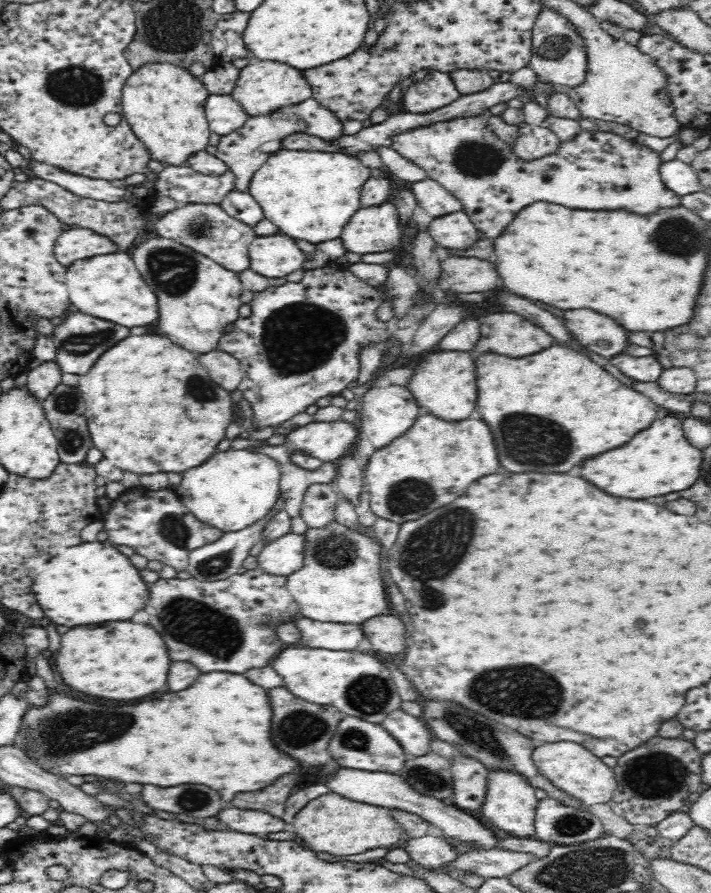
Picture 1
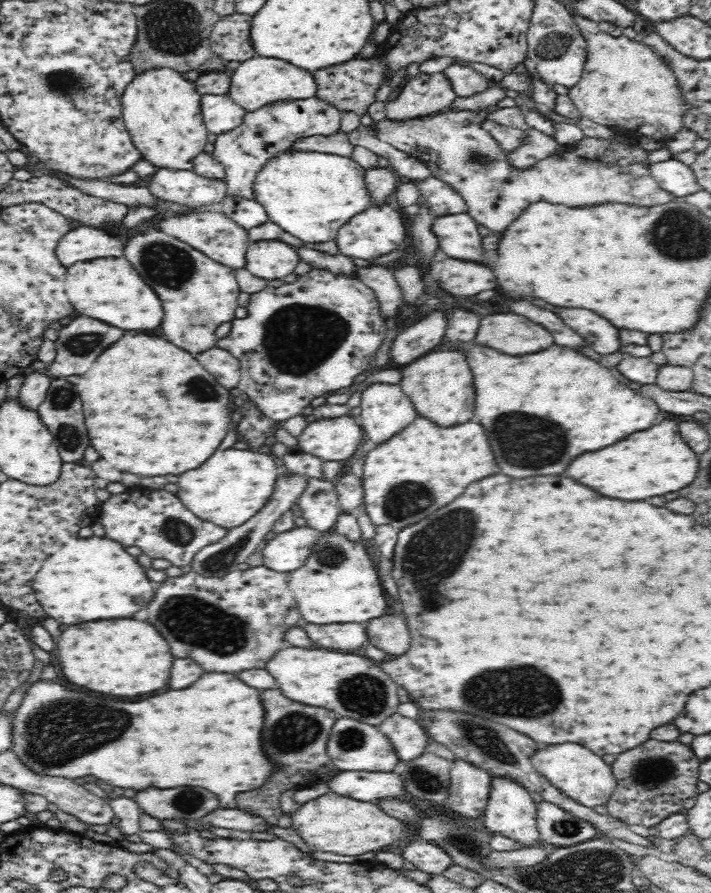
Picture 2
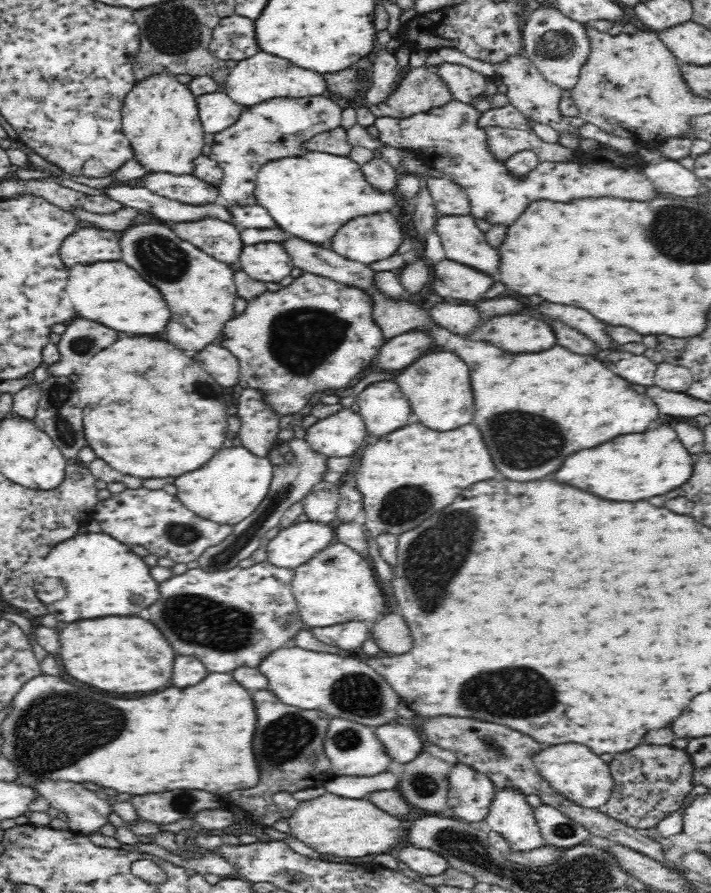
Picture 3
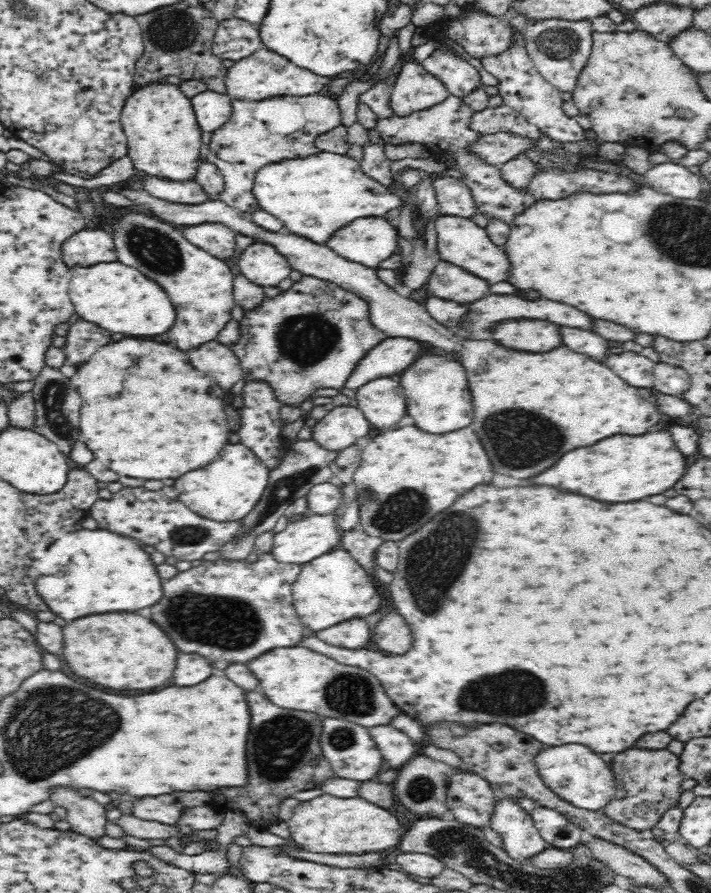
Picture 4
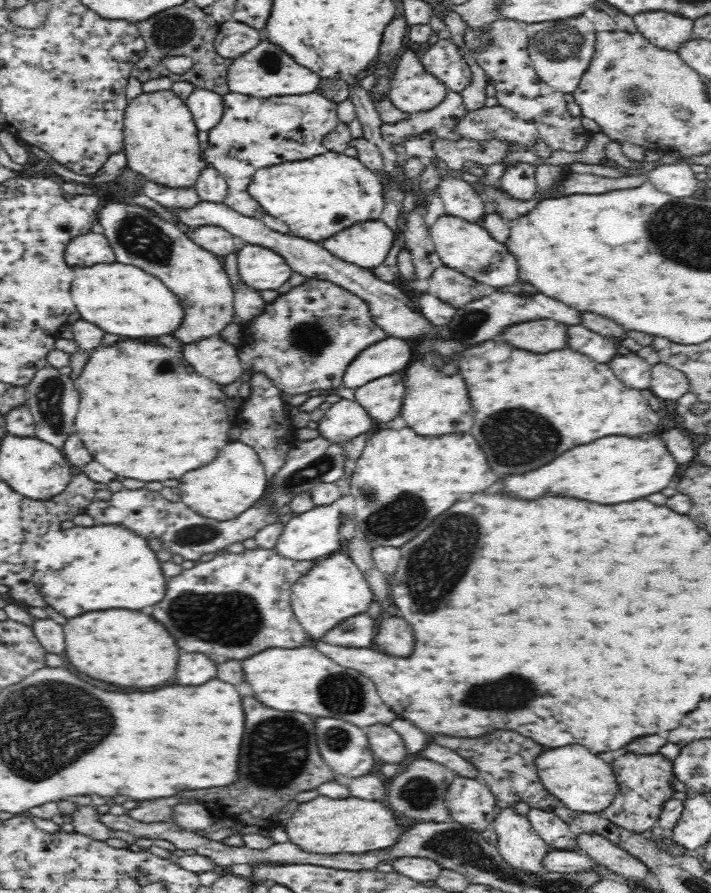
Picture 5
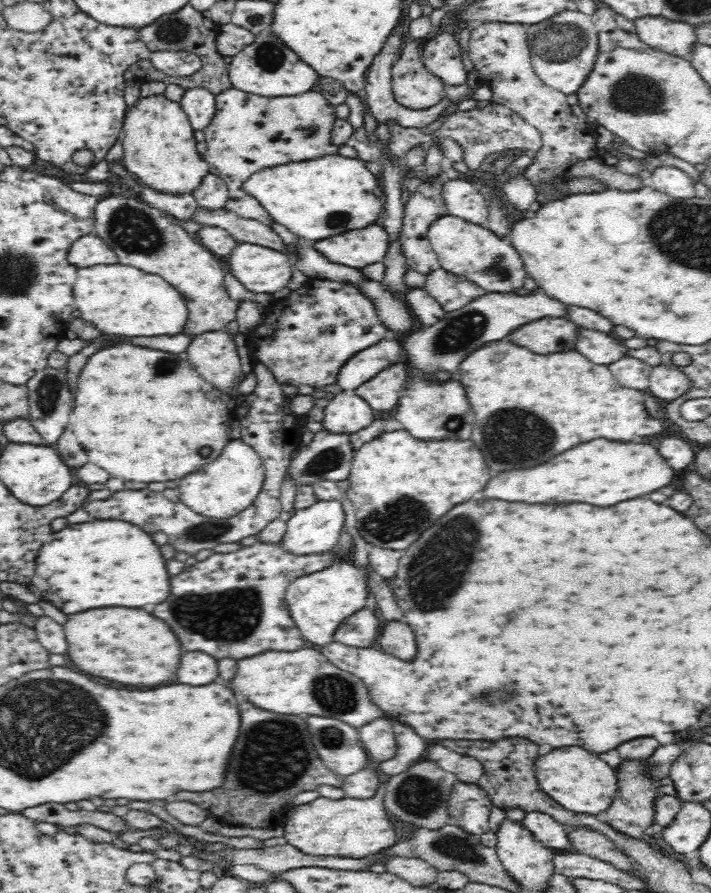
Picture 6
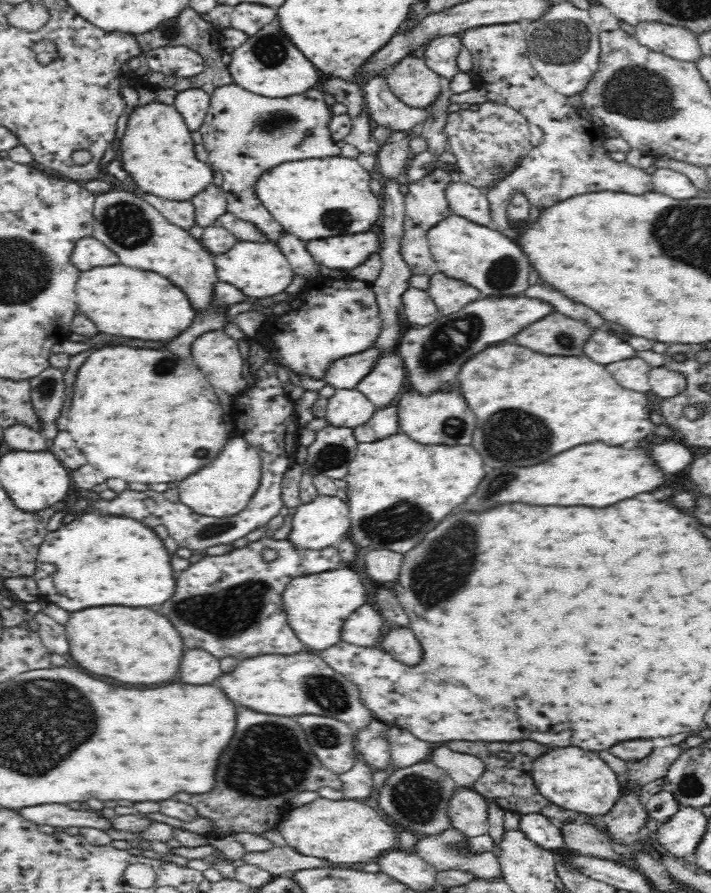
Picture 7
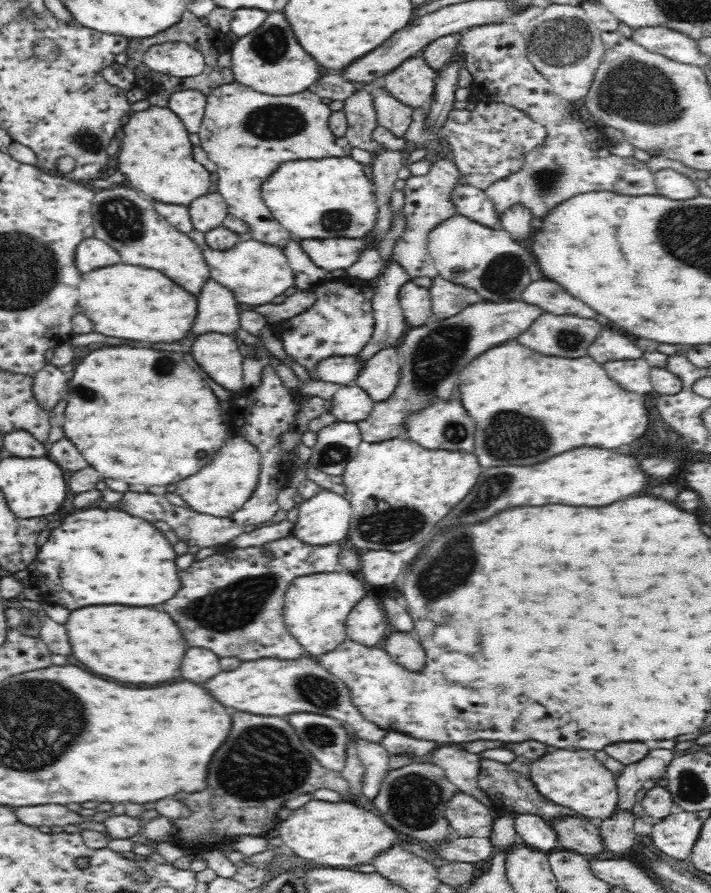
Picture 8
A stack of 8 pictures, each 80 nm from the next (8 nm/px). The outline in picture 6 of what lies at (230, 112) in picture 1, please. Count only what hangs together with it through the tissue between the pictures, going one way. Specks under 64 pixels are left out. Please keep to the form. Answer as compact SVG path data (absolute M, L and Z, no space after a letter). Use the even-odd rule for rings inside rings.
M205 88L186 89L178 103L187 122L195 131L205 129L214 118L214 94Z

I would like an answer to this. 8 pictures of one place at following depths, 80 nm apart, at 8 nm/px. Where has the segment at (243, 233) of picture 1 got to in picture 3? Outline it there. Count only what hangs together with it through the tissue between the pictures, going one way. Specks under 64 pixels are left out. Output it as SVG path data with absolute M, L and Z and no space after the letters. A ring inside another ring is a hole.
M202 218L196 222L172 223L171 226L182 240L201 248L209 256L223 263L238 262L242 254L240 229L232 222L224 222L217 218Z

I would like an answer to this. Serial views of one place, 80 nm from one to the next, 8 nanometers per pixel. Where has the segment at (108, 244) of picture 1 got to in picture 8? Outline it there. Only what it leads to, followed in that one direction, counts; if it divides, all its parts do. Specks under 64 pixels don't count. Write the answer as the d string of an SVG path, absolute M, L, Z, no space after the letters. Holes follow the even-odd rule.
M92 237L78 244L75 262L78 264L78 270L86 274L86 272L92 272L94 268L118 264L120 256L118 256L118 250L114 250L113 246L108 246L106 242Z

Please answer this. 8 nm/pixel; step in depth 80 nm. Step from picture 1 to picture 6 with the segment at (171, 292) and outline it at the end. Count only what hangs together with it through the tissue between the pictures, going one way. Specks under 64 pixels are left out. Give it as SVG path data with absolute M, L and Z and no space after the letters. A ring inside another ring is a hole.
M124 195L102 197L95 204L93 213L95 227L92 234L108 244L120 256L122 264L130 264L150 274L160 274L186 296L190 310L190 324L186 330L196 332L194 336L222 329L225 324L236 319L238 303L230 300L222 288L224 272L215 254L182 226L172 224L166 216L162 216L160 210L146 201L140 202L136 197L128 198ZM146 214L150 214L150 218Z

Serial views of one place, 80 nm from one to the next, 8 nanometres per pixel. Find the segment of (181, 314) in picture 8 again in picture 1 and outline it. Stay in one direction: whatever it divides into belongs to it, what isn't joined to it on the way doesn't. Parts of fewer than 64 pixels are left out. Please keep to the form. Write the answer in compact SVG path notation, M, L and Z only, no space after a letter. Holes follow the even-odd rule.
M126 252L75 261L66 267L65 277L69 301L82 314L120 324L124 328L152 326L160 318L156 294L146 286Z

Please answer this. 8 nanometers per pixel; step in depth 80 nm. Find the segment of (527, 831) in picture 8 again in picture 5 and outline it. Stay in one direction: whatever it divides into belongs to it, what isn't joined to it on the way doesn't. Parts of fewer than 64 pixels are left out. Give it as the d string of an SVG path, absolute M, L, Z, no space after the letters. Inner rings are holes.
M530 809L525 817L534 832L549 847L557 850L575 850L576 829L566 824L553 812Z

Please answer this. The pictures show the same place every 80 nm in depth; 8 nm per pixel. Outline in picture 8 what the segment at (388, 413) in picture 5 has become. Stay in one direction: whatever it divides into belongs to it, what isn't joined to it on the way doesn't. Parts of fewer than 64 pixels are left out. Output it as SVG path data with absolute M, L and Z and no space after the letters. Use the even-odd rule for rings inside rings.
M400 340L363 361L354 380L354 384L364 389L374 402L387 399L397 385L401 369L401 356L397 349L399 343Z

